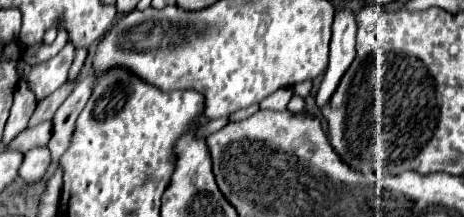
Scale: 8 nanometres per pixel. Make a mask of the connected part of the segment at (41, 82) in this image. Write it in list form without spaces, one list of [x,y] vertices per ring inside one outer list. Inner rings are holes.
[[[69,41],[53,59],[49,59],[43,65],[35,65],[29,75],[27,83],[37,95],[37,99],[43,99],[51,95],[55,89],[59,89],[67,81],[67,73],[75,59],[75,45]]]

